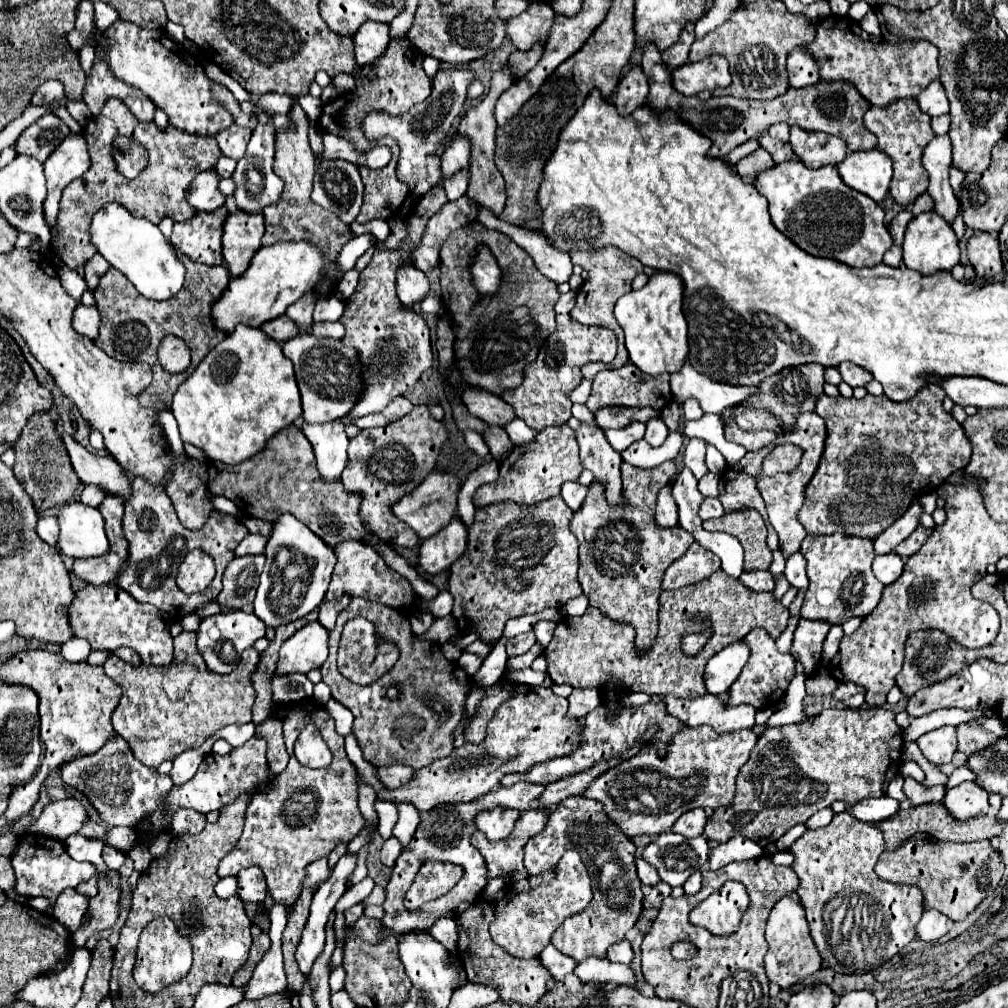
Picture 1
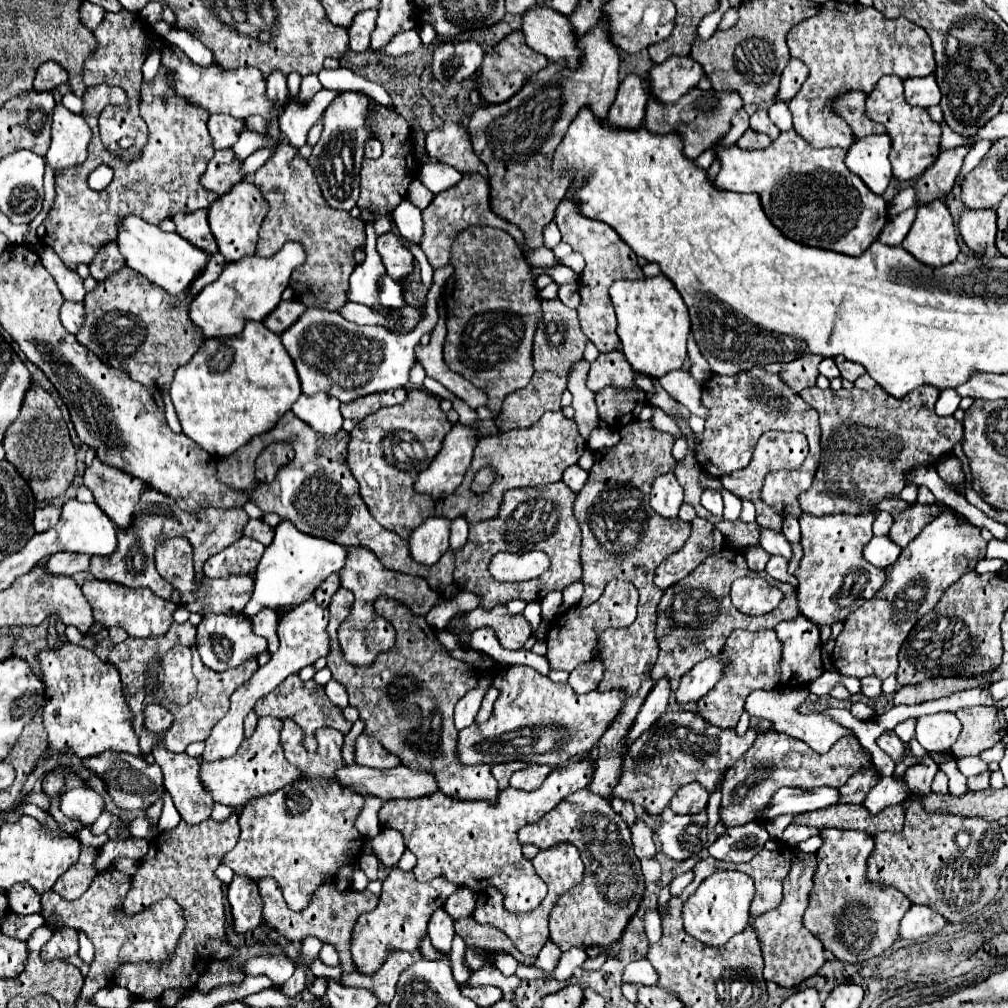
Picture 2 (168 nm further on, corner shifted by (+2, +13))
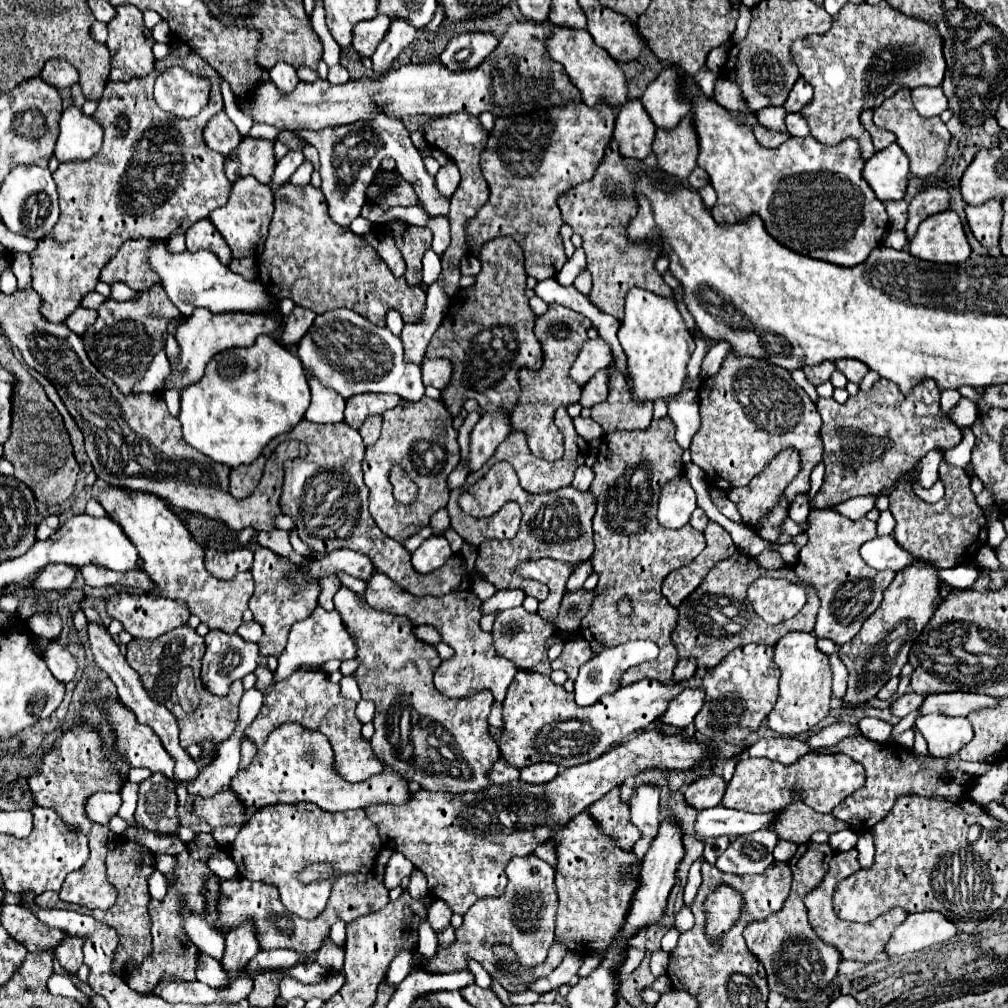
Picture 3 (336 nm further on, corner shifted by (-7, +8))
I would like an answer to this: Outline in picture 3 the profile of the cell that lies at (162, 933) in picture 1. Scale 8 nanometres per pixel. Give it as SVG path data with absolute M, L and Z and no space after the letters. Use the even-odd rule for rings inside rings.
M119 840L115 850L111 850L107 854L107 878L109 882L117 888L117 900L111 908L107 910L89 910L85 906L77 906L77 904L67 904L63 900L59 900L57 892L43 892L37 896L37 904L41 904L43 908L71 908L75 912L81 912L81 914L89 914L93 916L95 920L99 922L105 922L107 926L115 928L117 930L117 936L119 936L119 946L115 950L115 956L113 956L113 964L111 964L111 970L125 978L129 976L129 972L133 972L133 968L141 966L141 962L151 954L151 920L149 920L148 905L151 897L148 893L147 876L155 870L155 858L151 858L153 854L147 852L145 856L141 856L139 852L141 850L147 850L139 844L133 844L133 842L127 842L127 840Z

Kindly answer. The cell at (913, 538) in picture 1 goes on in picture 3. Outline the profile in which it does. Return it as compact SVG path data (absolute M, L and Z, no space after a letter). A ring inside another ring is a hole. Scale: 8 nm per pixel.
M941 462L939 474L945 486L945 496L935 504L925 504L909 486L901 484L901 478L897 480L897 490L889 494L889 510L897 520L893 538L917 560L931 560L941 568L953 568L975 558L979 538L981 546L987 542L987 522L969 488L969 476L965 470Z

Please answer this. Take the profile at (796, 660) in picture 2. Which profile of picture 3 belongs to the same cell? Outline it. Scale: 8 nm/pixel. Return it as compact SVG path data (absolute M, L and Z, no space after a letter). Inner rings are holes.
M789 632L775 644L773 656L781 670L779 700L767 716L767 726L783 736L797 736L819 724L831 708L831 670L827 654L817 648L817 636L809 632Z

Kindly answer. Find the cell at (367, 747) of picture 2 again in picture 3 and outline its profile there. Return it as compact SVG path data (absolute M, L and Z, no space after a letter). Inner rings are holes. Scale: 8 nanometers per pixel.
M259 666L255 670L255 676L257 676L257 684L255 684L257 688L267 688L267 686L271 688L269 700L265 700L265 708L261 708L261 712L257 714L257 720L253 720L253 724L245 730L245 734L257 746L261 746L265 742L265 736L269 736L269 732L277 724L295 722L295 724L301 724L307 730L321 732L329 738L329 742L335 750L335 768L345 780L363 782L369 776L385 770L385 764L375 756L371 742L365 740L363 734L361 734L363 724L355 716L357 704L353 700L341 698L339 696L339 684L329 682L329 678L323 672L297 670L297 672L293 672L293 676L289 676L289 680L283 680L281 684L273 684L273 676L271 676L269 668Z

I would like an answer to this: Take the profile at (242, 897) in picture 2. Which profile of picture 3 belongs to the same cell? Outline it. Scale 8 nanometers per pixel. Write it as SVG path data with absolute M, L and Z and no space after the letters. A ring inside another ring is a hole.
M245 920L227 934L225 956L221 962L225 962L225 968L229 968L229 972L239 972L259 950L261 946L257 942L257 928L251 920Z

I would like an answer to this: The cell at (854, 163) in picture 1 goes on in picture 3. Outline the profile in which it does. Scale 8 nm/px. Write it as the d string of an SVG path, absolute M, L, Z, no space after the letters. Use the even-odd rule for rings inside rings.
M889 144L865 162L863 178L881 202L901 200L905 196L909 160L897 144Z

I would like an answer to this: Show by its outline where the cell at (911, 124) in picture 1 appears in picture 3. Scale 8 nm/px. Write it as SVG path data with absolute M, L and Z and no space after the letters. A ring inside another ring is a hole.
M901 88L895 96L883 100L883 104L879 108L875 108L873 112L875 112L875 116L873 116L875 126L889 130L897 136L897 144L909 156L909 166L911 166L913 176L927 178L943 166L943 162L947 158L949 142L951 142L951 134L947 130L947 124L939 116L937 118L923 118L911 104L911 90L909 88Z

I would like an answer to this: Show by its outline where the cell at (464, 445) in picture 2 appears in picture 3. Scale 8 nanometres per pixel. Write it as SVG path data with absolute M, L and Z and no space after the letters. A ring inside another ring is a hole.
M483 414L481 420L475 424L475 428L471 430L469 436L469 458L467 458L467 468L469 472L475 472L481 468L481 464L485 464L495 448L509 436L511 426L509 426L509 416L503 414Z

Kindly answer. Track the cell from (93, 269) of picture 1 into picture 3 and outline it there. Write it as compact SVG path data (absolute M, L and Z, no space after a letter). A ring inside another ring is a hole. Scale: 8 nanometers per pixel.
M141 238L125 242L101 270L101 280L107 284L123 282L135 292L159 284L157 274L149 268L149 264L145 264L145 248L151 242L153 240L141 240Z

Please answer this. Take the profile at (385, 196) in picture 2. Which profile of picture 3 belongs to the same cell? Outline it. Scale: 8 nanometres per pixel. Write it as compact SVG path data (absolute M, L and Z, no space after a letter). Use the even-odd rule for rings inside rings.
M379 170L375 176L375 184L381 184L381 194L373 200L381 210L389 210L395 206L415 206L419 202L413 184L409 184L397 170L391 172L395 182L383 184L383 172Z

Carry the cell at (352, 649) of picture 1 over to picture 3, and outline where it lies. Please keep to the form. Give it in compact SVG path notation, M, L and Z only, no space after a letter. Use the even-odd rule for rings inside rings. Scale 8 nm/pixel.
M375 572L367 580L363 598L375 610L383 610L383 612L391 612L391 614L405 614L415 624L429 624L439 630L441 640L455 650L455 656L451 660L441 662L439 676L435 676L435 688L439 692L443 692L449 698L463 698L463 696L471 696L477 690L489 688L497 702L505 700L507 688L517 672L517 666L509 660L507 660L507 664L497 664L499 658L497 658L497 652L493 650L493 636L485 634L479 628L481 600L473 592L459 590L459 592L451 592L451 594L439 596L439 598L437 596L419 598L419 596L409 594L401 586L397 586L389 576Z

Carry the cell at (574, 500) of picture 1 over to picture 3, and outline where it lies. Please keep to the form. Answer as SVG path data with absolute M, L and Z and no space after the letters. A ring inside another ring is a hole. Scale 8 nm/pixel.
M579 466L575 470L575 478L573 478L573 488L577 490L589 490L593 482L593 470L589 466Z

